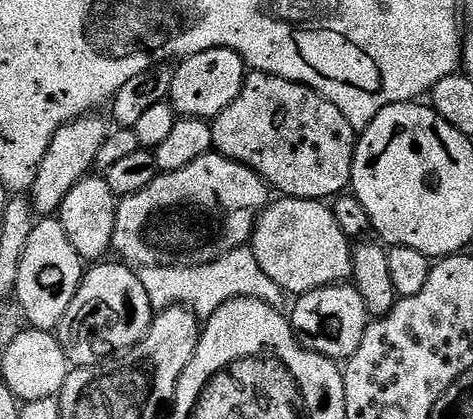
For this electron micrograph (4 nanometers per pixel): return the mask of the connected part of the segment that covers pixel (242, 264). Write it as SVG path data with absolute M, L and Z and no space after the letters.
M241 246L231 251L222 258L208 263L201 267L150 267L144 268L140 272L140 279L145 285L146 295L149 297L152 310L167 310L174 306L186 306L202 318L210 318L213 312L234 297L243 299L257 299L263 303L274 304L275 299L284 298L285 292L275 284L272 279L265 274L264 270L258 265L255 255L248 246Z

